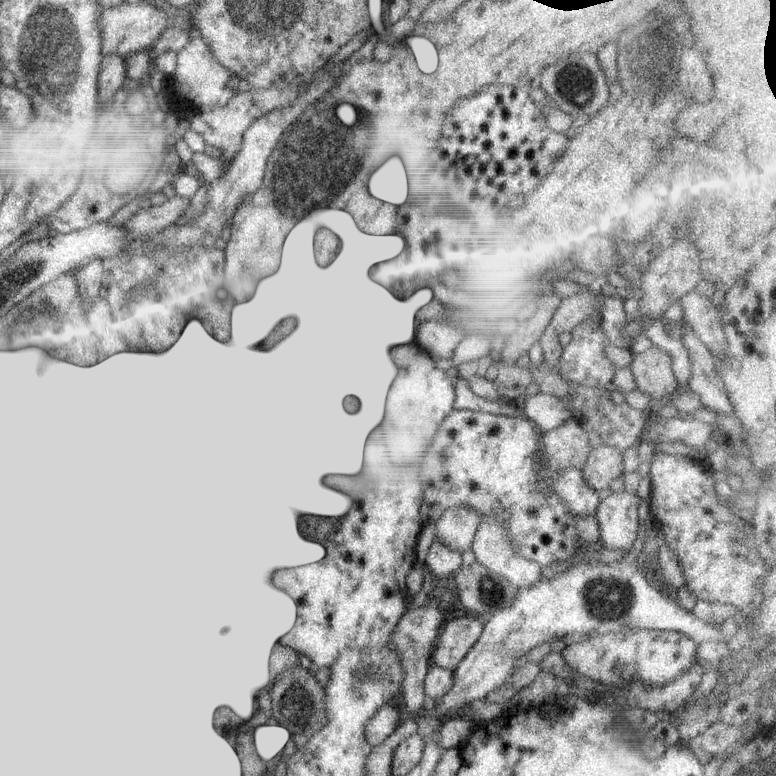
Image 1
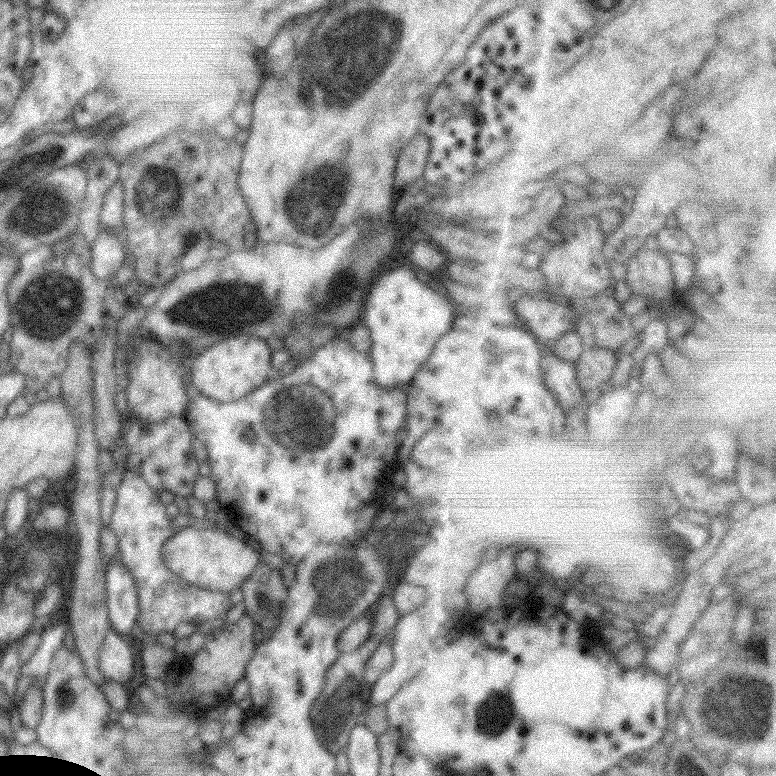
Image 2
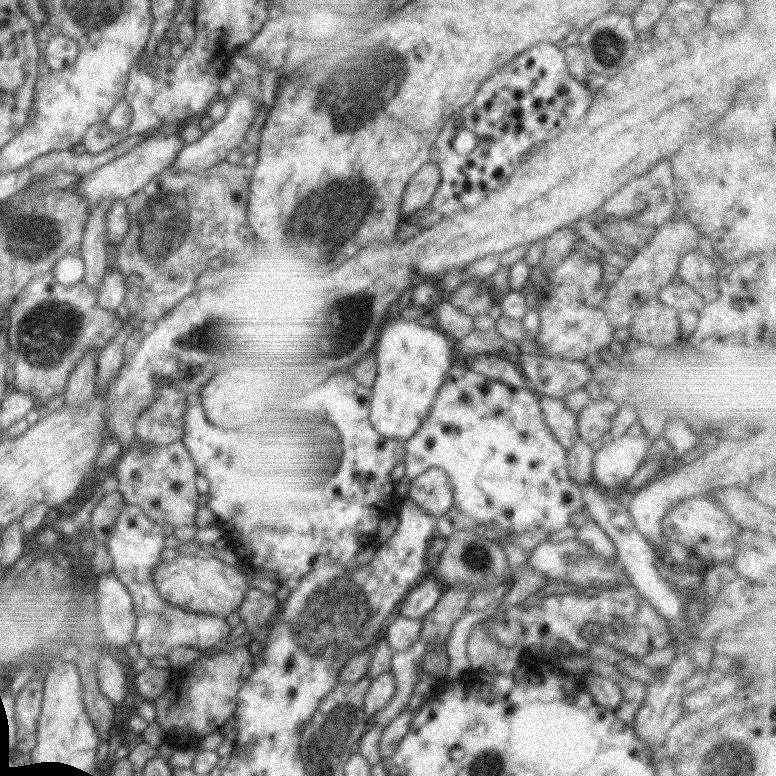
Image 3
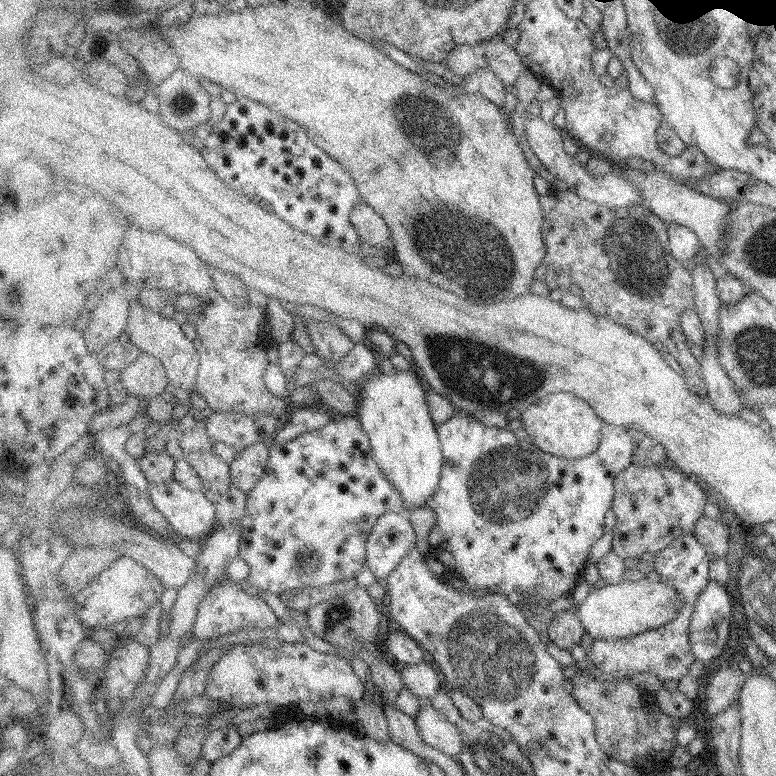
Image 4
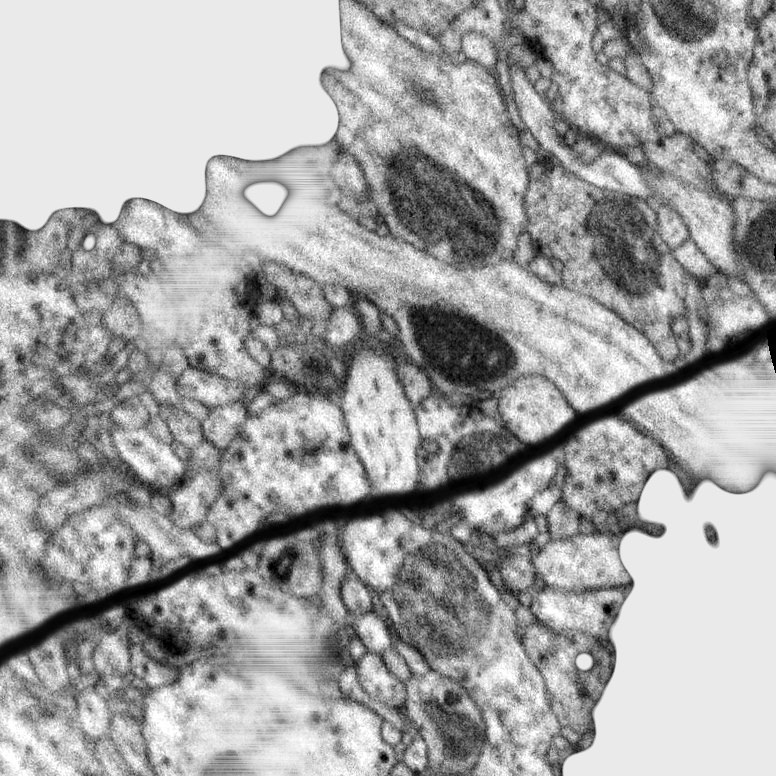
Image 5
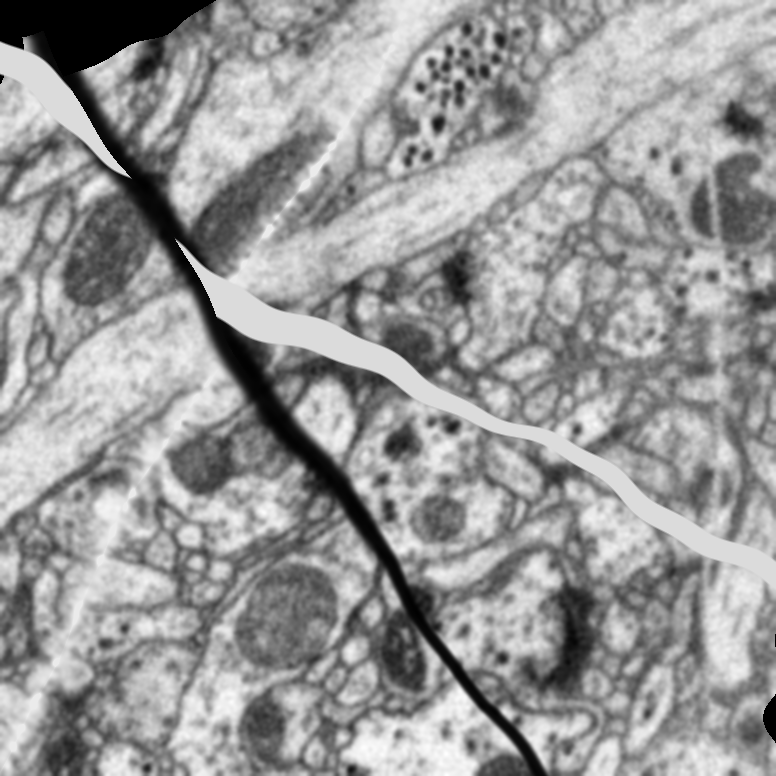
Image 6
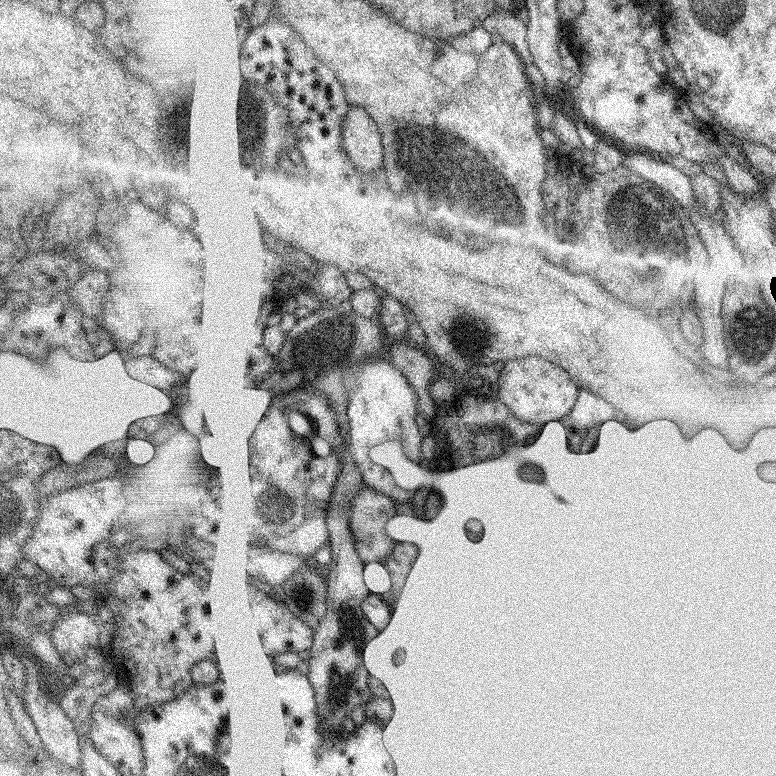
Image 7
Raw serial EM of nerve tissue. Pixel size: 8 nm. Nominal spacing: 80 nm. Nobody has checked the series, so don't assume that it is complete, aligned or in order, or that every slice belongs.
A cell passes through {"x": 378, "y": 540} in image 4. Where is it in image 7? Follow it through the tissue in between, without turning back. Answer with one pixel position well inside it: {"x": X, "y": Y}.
{"x": 372, "y": 524}

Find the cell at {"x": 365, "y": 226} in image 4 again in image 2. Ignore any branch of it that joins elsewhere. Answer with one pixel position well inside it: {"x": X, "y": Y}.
{"x": 411, "y": 164}

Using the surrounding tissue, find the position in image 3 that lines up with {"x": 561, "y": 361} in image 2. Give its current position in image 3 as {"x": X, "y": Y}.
{"x": 562, "y": 416}

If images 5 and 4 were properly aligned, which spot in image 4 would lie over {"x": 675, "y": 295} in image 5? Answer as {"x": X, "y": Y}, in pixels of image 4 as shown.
{"x": 691, "y": 301}

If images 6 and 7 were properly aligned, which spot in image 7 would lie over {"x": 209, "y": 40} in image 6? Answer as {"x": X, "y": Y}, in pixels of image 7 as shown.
{"x": 520, "y": 32}

